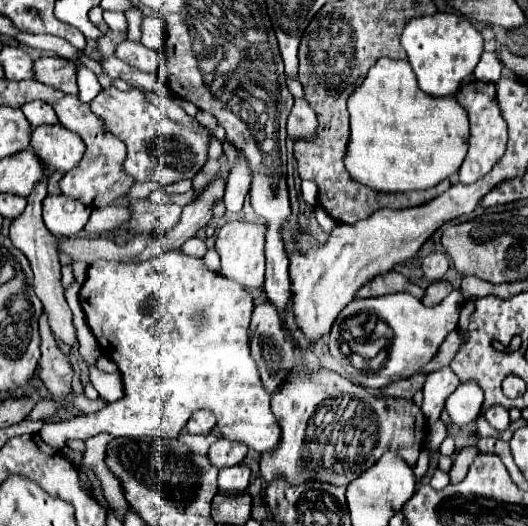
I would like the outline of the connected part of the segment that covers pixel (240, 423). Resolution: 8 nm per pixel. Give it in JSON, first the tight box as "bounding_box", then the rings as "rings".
{"bounding_box":[38,250,280,454],"rings":[[[172,250],[138,264],[118,264],[108,260],[90,264],[86,282],[80,290],[80,304],[102,356],[116,362],[122,374],[124,398],[108,404],[96,414],[86,414],[84,418],[46,422],[38,434],[48,446],[62,450],[68,440],[86,440],[102,432],[114,438],[178,438],[192,412],[206,408],[214,412],[218,430],[224,438],[244,442],[258,454],[274,452],[280,438],[280,426],[270,410],[270,394],[264,390],[256,362],[250,356],[248,326],[254,300],[242,284],[208,270],[204,260]]]}

